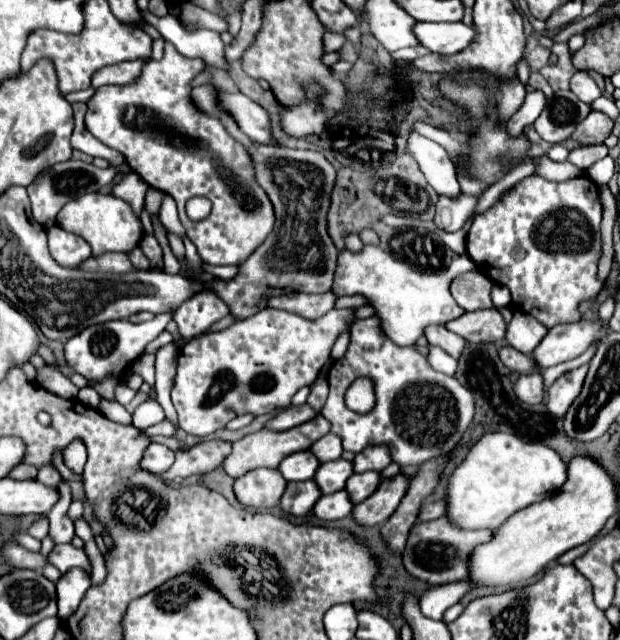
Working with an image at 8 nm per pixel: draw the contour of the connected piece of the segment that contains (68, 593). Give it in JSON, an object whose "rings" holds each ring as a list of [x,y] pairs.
{"rings":[[[71,570],[67,576],[61,576],[57,582],[57,602],[59,602],[59,614],[57,618],[61,620],[61,624],[65,624],[65,620],[75,614],[79,602],[83,600],[87,588],[91,586],[91,578],[83,576],[83,572],[79,570]]]}

